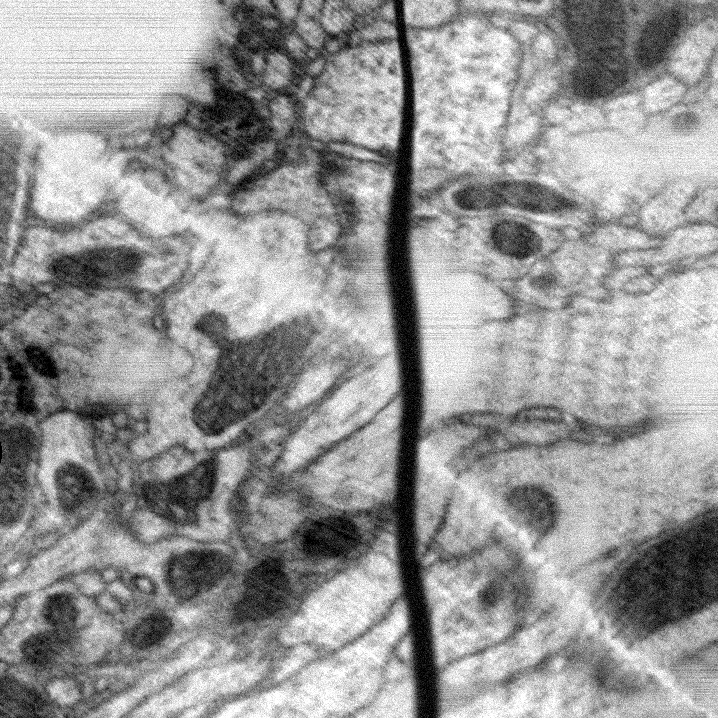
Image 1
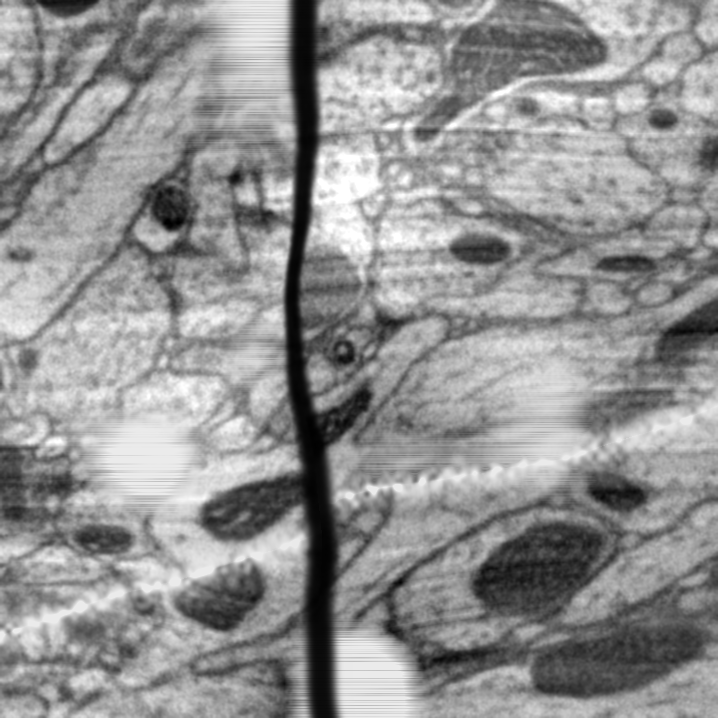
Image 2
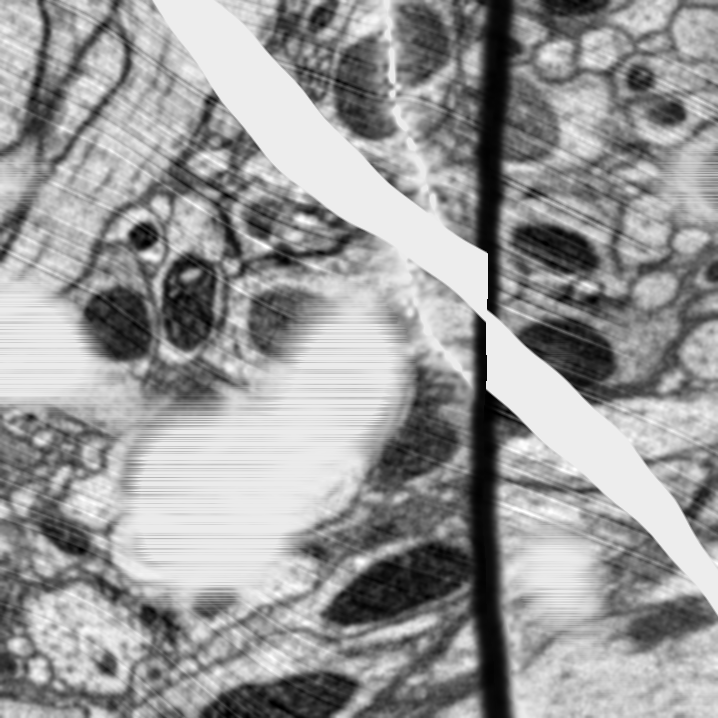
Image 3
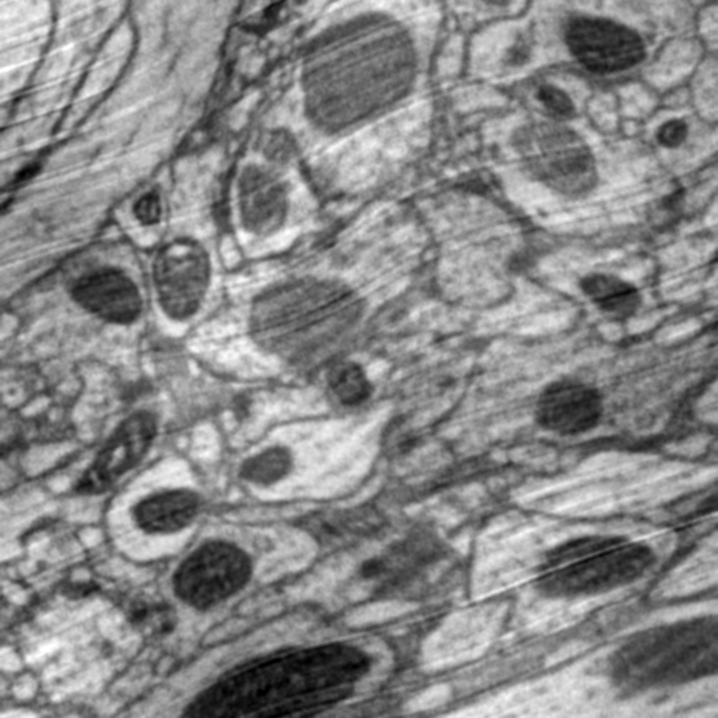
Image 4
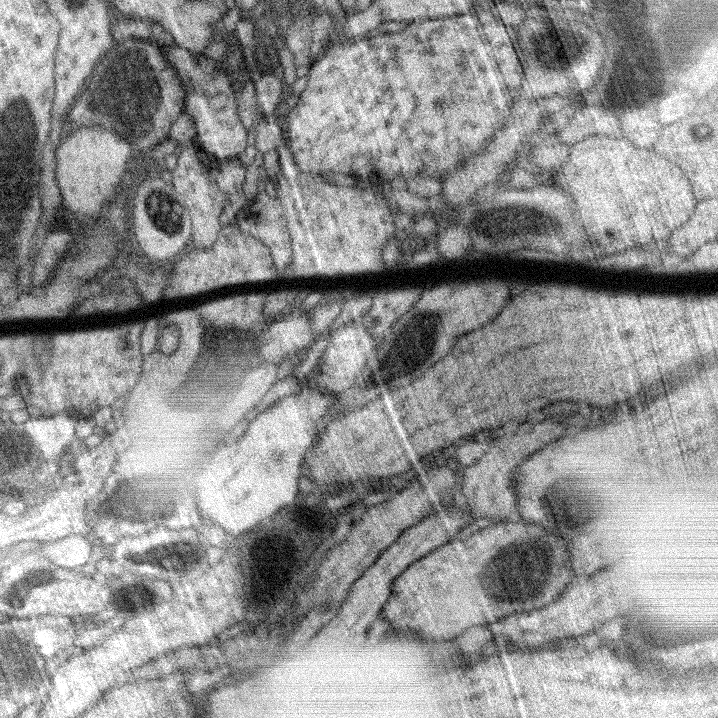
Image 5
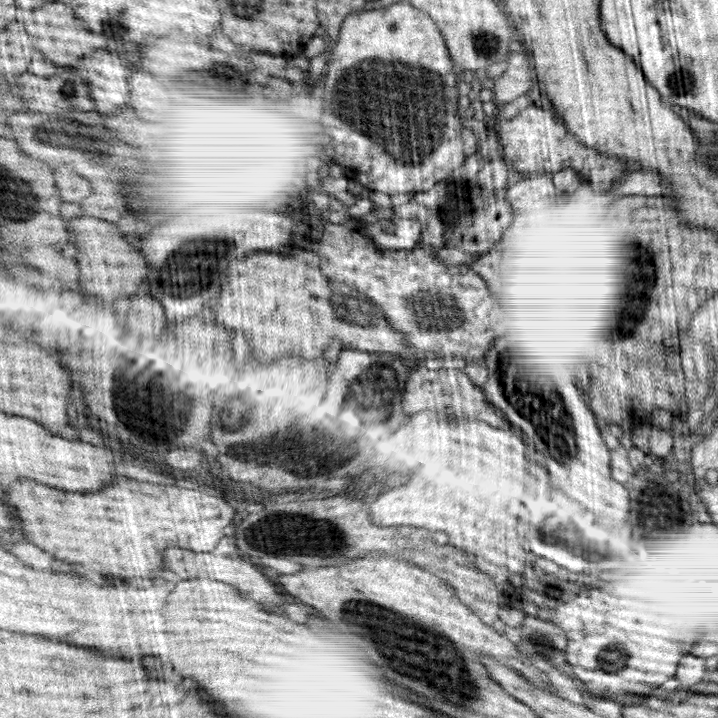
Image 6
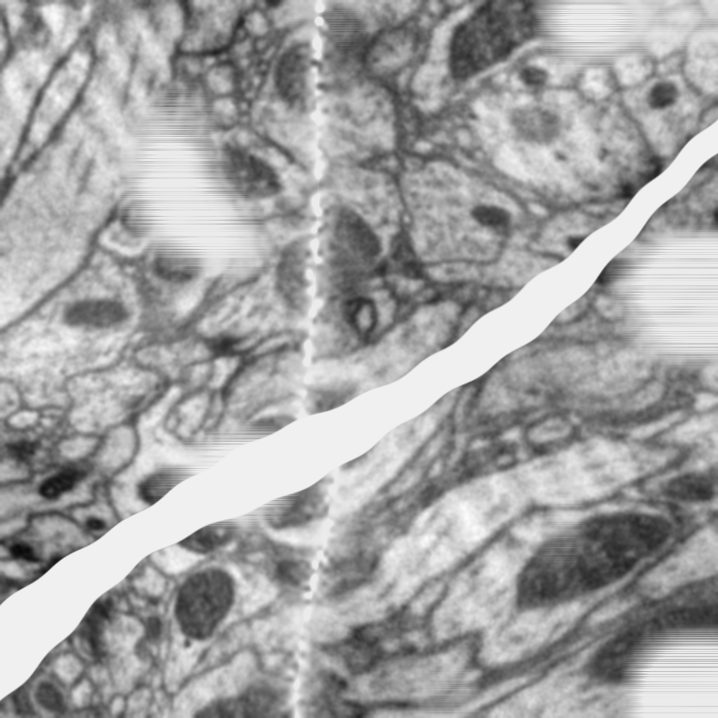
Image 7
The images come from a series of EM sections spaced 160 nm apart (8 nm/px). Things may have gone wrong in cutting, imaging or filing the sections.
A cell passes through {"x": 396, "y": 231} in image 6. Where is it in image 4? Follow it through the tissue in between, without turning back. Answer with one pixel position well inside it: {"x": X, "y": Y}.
{"x": 266, "y": 212}

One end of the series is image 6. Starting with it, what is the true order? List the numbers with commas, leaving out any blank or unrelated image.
6, 3, 4, 7, 2, 5, 1

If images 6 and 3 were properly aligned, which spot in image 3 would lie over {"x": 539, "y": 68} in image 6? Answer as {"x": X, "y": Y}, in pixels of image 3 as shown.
{"x": 194, "y": 110}

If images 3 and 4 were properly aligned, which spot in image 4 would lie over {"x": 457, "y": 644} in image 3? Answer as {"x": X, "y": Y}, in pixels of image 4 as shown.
{"x": 456, "y": 623}

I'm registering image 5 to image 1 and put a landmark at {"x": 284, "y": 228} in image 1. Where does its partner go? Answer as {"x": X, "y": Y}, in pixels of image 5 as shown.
{"x": 260, "y": 265}

